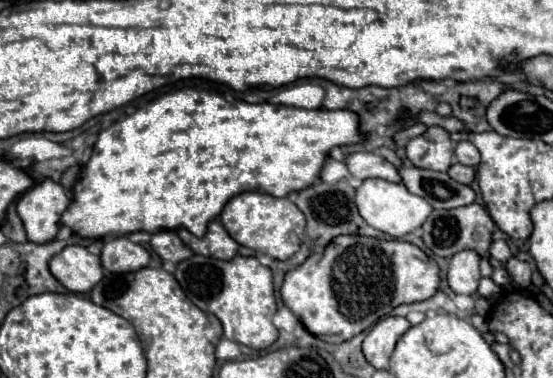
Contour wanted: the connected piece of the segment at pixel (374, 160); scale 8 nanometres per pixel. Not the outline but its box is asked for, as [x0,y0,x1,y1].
[346,152,402,184]

